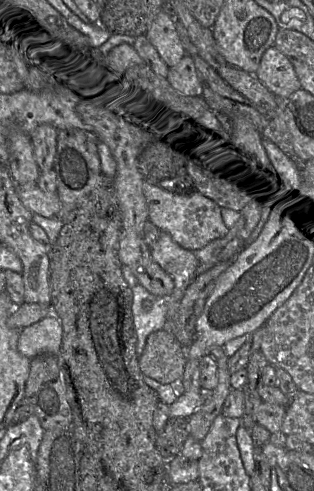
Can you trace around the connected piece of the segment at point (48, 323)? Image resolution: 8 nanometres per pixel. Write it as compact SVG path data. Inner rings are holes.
M49 314L20 331L18 351L30 360L41 354L58 356L62 332L60 320L54 314Z

